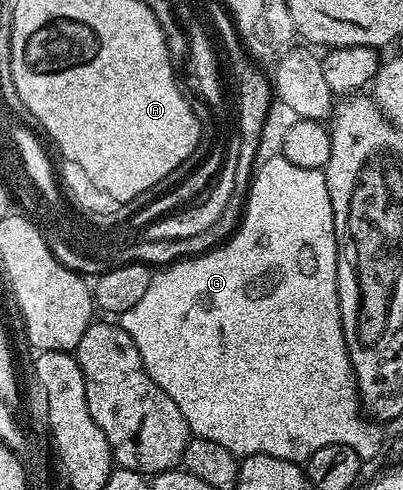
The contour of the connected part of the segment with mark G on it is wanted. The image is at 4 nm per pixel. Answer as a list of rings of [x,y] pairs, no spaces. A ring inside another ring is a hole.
[[[281,155],[264,161],[257,166],[248,186],[246,205],[242,209],[242,219],[234,230],[234,236],[209,253],[176,261],[151,272],[148,291],[144,291],[140,303],[136,303],[136,307],[128,307],[128,311],[120,314],[122,330],[132,339],[132,343],[136,343],[136,351],[140,351],[140,359],[150,378],[164,391],[164,395],[172,398],[176,407],[180,407],[180,415],[184,415],[191,434],[220,443],[234,453],[236,458],[272,455],[276,459],[305,463],[312,451],[320,451],[320,447],[329,445],[352,447],[352,451],[356,451],[362,459],[374,457],[382,445],[382,433],[377,424],[371,423],[360,412],[358,384],[352,371],[350,352],[344,343],[338,298],[338,244],[325,172],[296,166]]]

